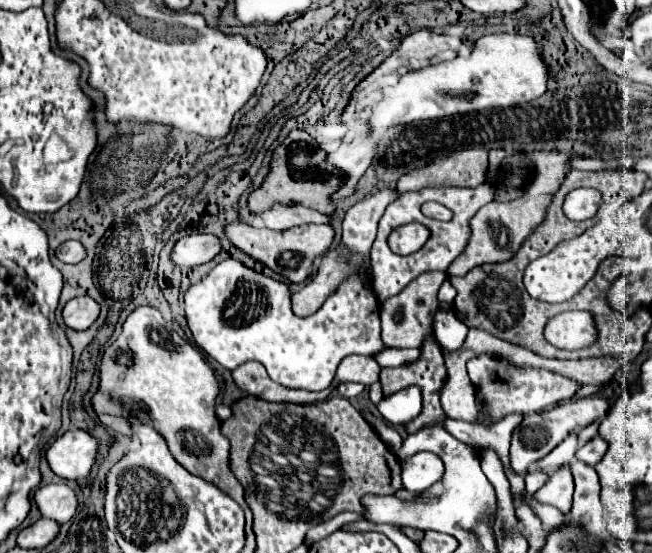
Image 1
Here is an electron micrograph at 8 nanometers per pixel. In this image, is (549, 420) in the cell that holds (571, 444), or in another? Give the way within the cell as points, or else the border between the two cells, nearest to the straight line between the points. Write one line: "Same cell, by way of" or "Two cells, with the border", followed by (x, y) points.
Two cells, with the border (529, 470), (541, 458), (550, 454), (551, 450), (554, 450), (565, 438), (570, 437), (572, 433), (578, 432)

